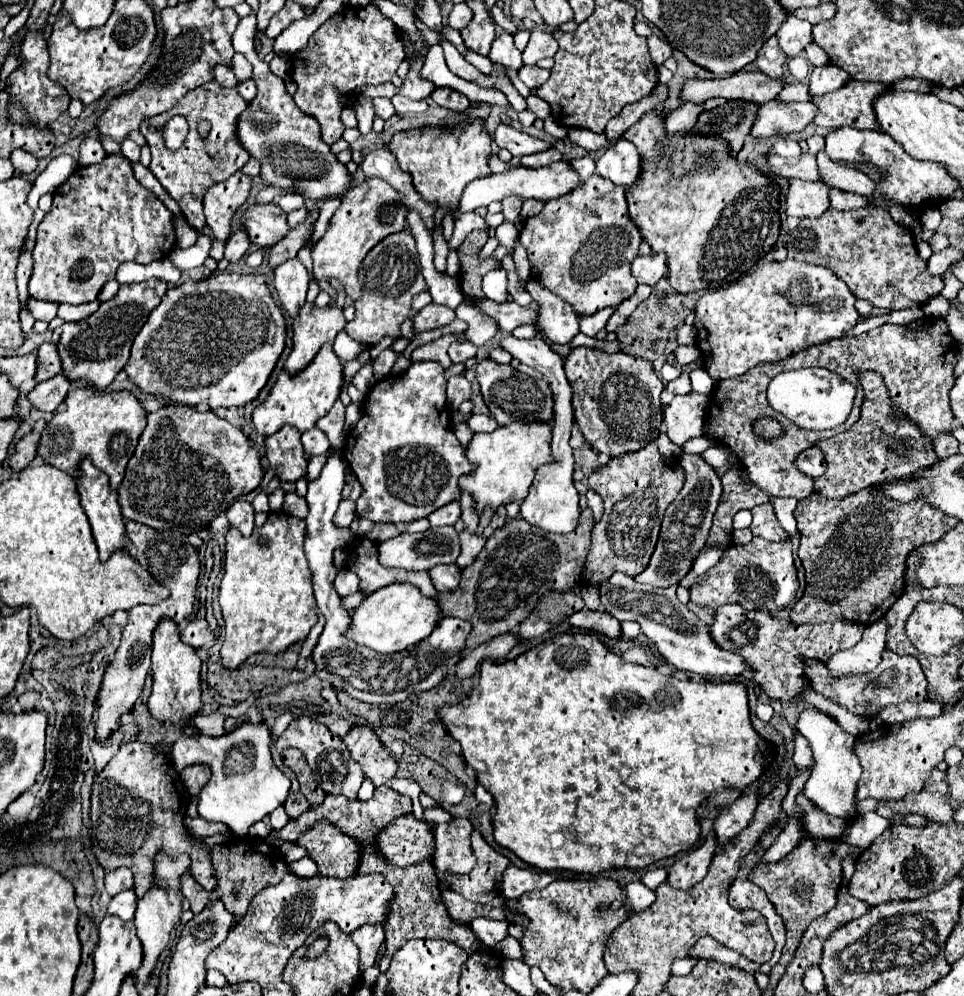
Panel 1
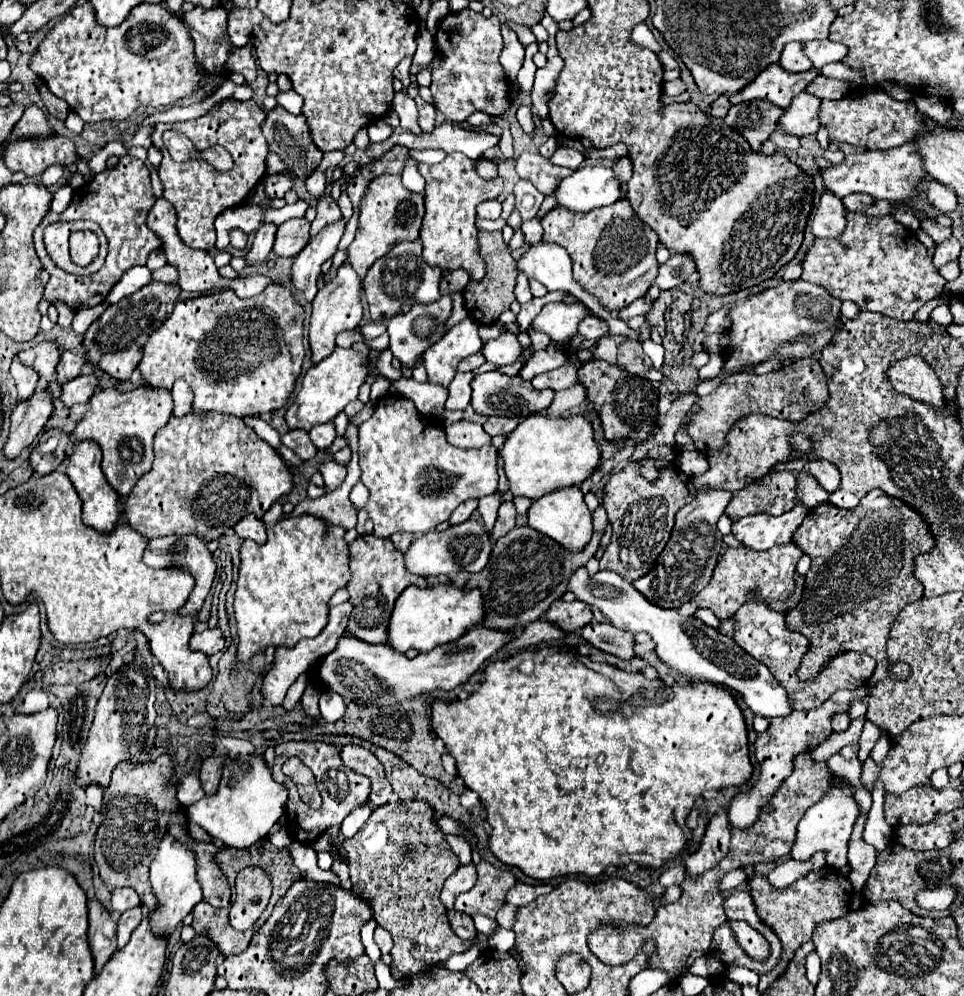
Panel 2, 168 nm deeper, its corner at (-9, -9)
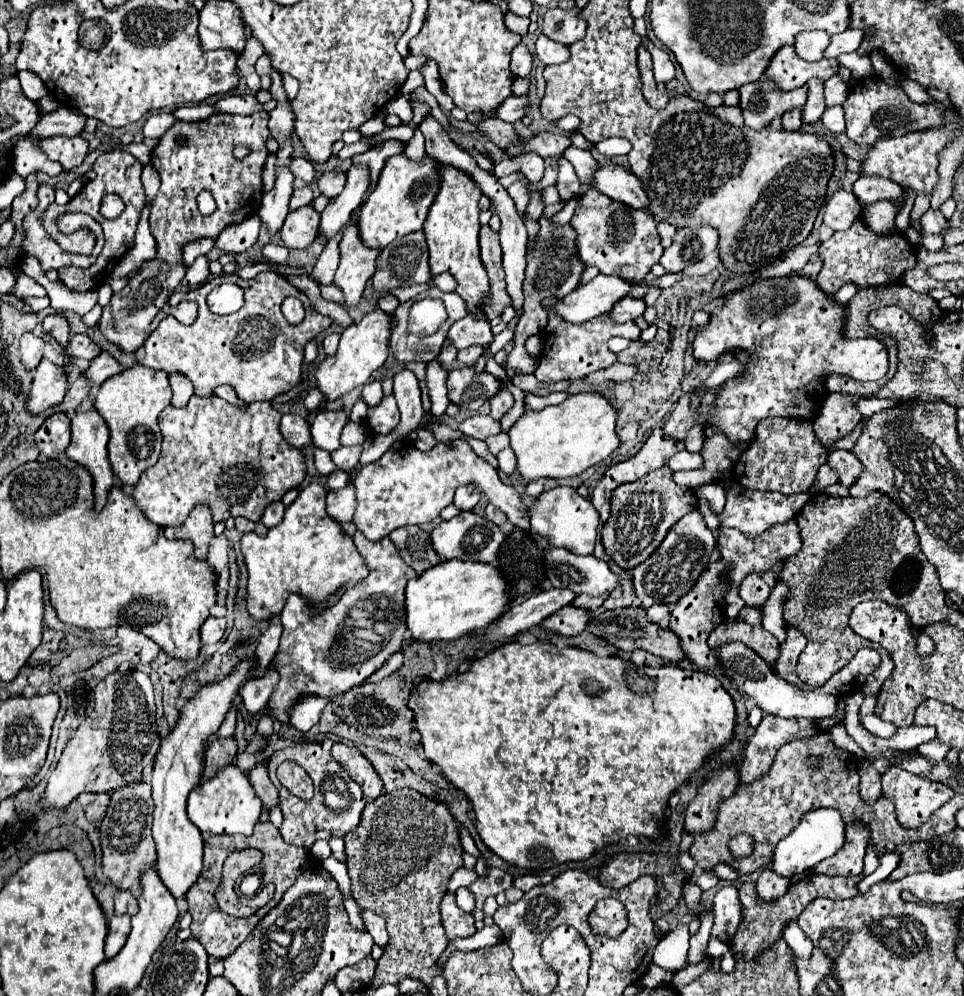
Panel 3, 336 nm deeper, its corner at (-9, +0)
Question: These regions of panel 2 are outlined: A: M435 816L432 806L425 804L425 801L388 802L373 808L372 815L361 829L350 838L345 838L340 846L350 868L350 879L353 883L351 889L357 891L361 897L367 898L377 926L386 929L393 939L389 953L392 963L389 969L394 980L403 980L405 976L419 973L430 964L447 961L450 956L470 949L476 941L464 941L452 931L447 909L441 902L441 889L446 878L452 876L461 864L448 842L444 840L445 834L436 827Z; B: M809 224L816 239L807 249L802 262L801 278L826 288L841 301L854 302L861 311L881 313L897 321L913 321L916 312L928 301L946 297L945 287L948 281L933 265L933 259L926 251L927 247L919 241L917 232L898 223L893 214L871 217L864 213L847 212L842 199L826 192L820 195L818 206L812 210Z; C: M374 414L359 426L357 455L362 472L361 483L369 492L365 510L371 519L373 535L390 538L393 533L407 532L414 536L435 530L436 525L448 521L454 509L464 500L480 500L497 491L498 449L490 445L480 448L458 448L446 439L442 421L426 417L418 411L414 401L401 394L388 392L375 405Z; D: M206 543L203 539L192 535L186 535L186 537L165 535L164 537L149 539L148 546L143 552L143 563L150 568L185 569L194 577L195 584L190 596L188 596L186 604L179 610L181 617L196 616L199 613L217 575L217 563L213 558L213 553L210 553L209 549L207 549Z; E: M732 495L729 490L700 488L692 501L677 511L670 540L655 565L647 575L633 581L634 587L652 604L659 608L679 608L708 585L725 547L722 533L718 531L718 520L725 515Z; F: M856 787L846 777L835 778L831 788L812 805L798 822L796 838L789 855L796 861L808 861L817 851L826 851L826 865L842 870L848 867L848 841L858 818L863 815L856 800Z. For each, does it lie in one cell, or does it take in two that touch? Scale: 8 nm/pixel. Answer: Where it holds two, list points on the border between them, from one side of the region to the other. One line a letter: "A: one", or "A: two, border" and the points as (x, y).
A: one
B: two, border (846, 211), (844, 215), (845, 226), (836, 236), (816, 237)
C: one
D: one
E: one
F: one

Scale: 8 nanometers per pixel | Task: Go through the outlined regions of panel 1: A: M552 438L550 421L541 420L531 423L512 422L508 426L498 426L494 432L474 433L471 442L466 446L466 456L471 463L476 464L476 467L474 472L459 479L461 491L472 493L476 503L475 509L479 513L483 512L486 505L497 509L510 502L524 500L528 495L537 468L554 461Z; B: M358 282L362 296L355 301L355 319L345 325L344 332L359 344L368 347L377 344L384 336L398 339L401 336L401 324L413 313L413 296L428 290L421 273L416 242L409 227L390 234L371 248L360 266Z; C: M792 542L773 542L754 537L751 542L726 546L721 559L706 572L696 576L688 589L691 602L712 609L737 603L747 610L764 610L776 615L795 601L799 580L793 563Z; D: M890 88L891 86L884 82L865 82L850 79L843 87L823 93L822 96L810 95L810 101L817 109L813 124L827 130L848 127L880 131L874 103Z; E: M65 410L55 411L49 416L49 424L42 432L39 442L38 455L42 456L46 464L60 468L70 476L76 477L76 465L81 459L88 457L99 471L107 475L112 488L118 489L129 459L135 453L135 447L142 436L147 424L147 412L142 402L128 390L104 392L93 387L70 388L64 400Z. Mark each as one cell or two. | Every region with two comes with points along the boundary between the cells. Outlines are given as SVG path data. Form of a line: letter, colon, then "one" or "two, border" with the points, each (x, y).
A: one
B: one
C: one
D: one
E: one

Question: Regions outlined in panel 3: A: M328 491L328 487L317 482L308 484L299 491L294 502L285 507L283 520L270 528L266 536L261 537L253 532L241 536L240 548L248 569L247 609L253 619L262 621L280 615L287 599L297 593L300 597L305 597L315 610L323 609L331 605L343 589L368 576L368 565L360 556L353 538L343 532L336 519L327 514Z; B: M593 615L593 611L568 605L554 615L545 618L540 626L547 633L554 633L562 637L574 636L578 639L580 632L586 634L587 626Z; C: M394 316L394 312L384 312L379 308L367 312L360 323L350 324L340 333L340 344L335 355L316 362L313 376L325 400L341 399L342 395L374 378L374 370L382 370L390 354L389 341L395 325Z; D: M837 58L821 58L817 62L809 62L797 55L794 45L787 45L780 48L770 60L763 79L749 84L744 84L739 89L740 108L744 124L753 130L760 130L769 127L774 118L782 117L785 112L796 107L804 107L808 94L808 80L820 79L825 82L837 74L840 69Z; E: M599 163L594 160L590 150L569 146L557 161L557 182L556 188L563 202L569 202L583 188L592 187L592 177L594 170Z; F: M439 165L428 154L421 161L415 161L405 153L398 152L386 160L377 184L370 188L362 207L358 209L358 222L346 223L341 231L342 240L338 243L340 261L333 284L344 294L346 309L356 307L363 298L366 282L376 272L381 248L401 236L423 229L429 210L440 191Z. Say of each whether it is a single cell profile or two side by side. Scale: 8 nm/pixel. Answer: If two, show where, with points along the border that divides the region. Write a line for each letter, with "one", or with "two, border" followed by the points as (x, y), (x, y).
A: one
B: one
C: one
D: two, border (763, 77), (771, 79), (785, 90), (804, 83), (806, 84)
E: two, border (563, 157), (573, 167), (582, 188)
F: two, border (358, 222), (357, 229), (360, 239), (369, 246), (380, 248)

